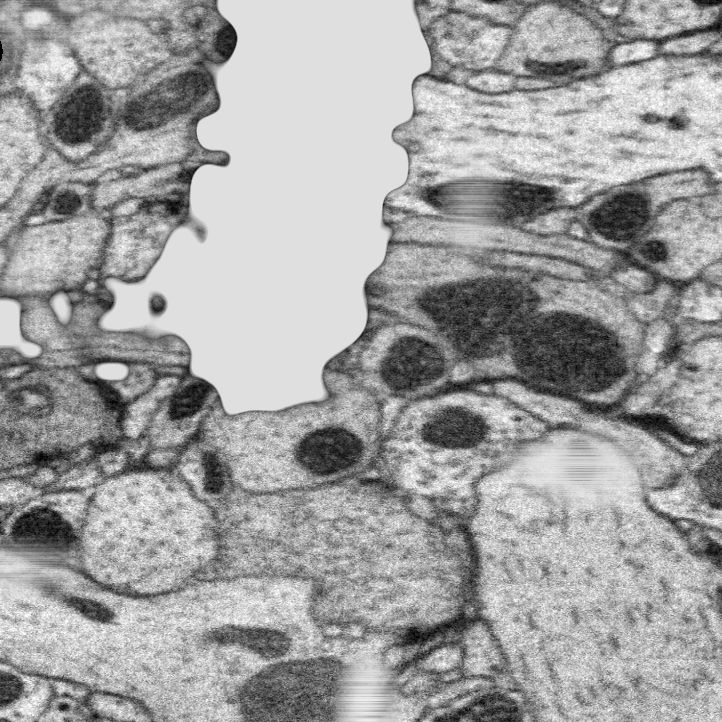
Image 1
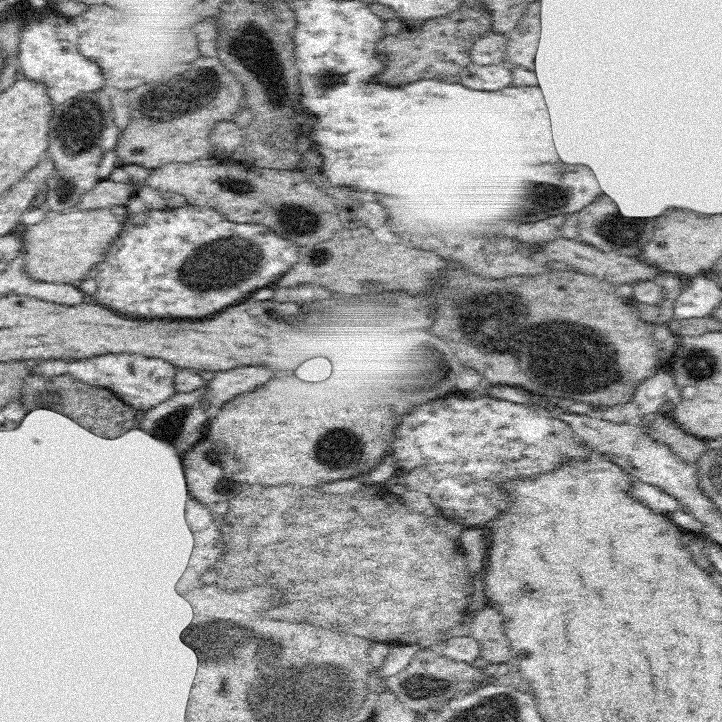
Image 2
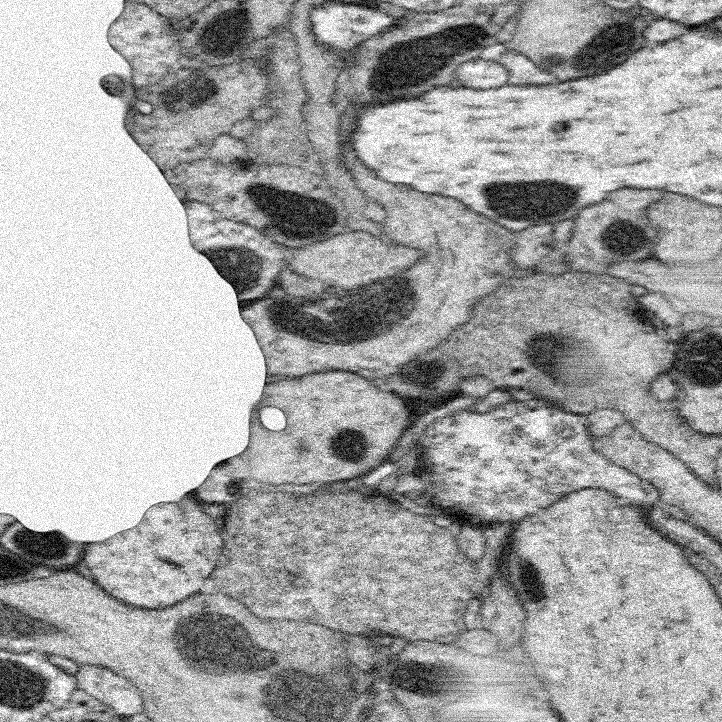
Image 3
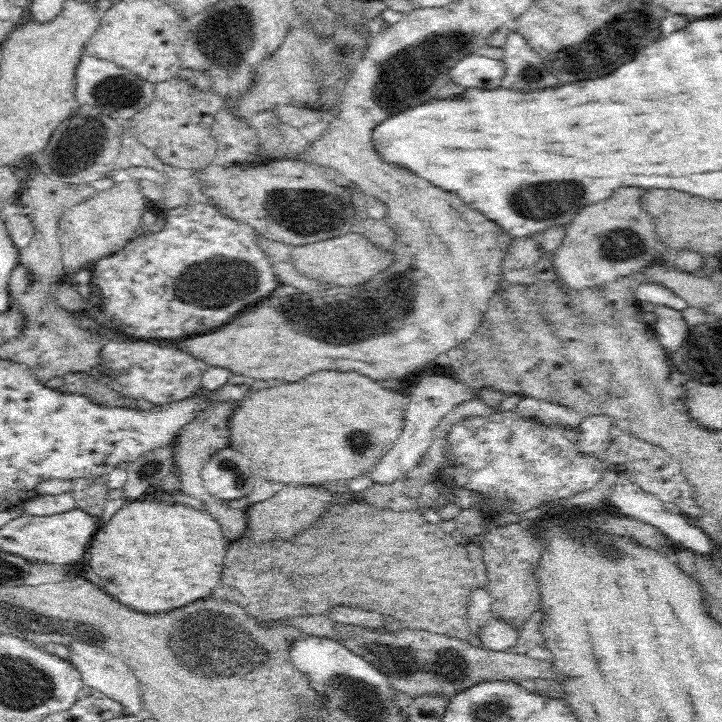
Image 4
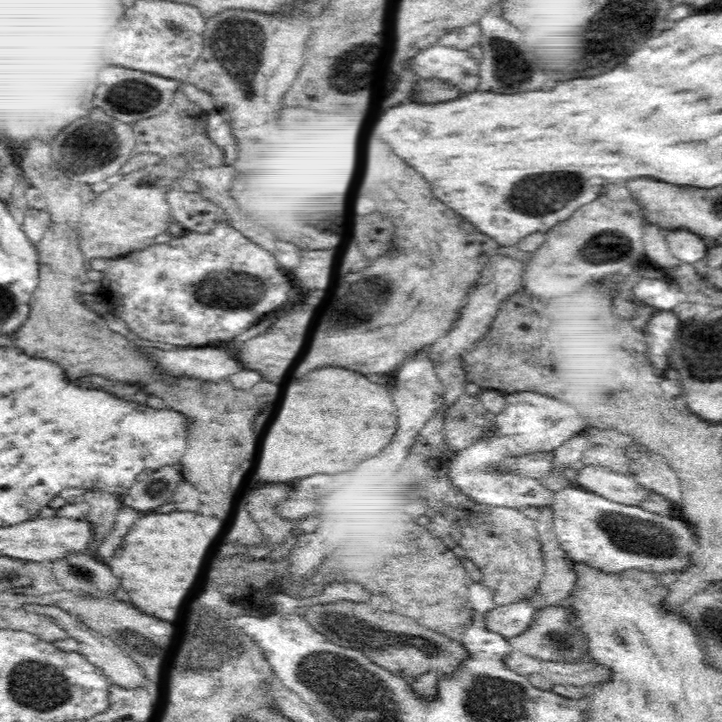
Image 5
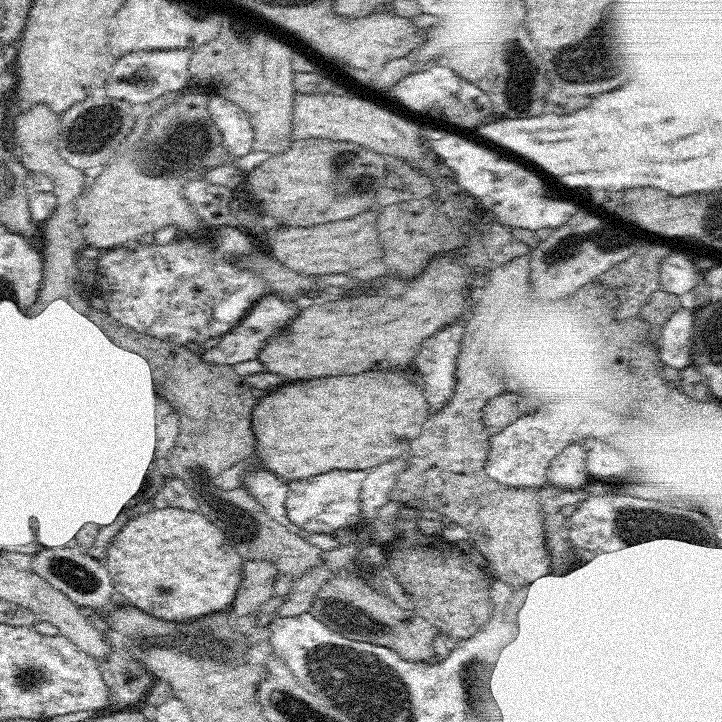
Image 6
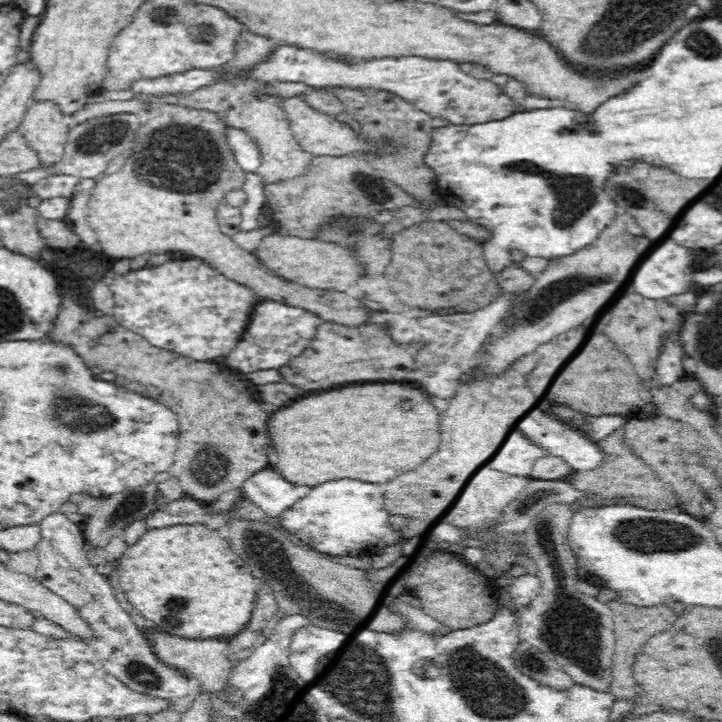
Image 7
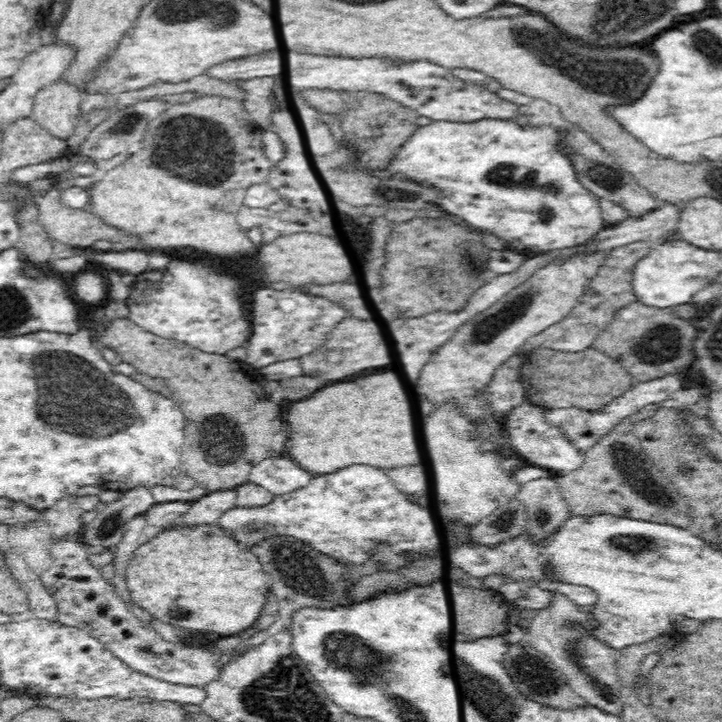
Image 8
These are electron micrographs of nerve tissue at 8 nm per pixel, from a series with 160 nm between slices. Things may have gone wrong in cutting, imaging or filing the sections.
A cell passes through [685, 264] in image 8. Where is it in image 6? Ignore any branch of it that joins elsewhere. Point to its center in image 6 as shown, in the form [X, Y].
[678, 276]

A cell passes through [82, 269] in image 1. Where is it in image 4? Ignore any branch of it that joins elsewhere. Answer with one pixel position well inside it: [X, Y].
[100, 228]

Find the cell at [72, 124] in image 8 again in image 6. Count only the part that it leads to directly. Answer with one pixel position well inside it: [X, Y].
[36, 132]

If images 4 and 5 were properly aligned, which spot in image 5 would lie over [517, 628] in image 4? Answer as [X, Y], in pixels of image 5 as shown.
[511, 626]

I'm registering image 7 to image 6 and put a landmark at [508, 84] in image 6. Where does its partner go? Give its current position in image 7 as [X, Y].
[519, 74]

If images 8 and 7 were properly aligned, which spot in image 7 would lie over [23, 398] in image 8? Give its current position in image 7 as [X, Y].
[18, 402]

